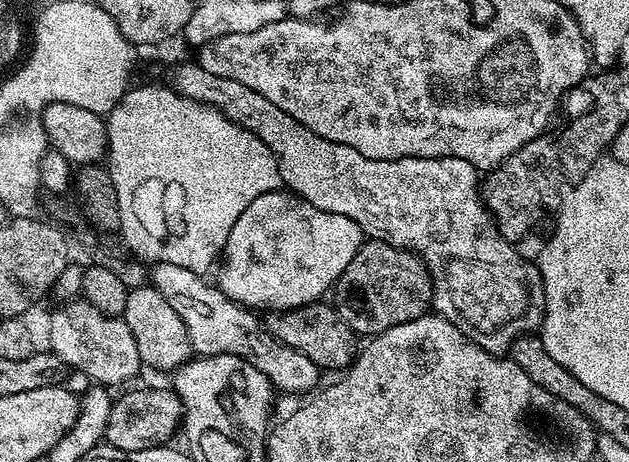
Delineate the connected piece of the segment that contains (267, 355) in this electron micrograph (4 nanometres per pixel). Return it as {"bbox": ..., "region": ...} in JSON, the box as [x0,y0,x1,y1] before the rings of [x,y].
{"bbox":[151,264,322,393],"region":[[[153,264],[151,288],[157,289],[178,311],[178,319],[186,323],[186,335],[190,335],[193,354],[202,357],[213,357],[229,353],[246,359],[258,371],[262,371],[277,390],[284,393],[308,393],[321,384],[322,370],[302,351],[294,351],[294,347],[286,347],[286,343],[269,333],[253,310],[239,305],[229,299],[215,284],[207,285],[205,278],[194,271],[186,271],[186,267],[174,267],[170,264]]]}

